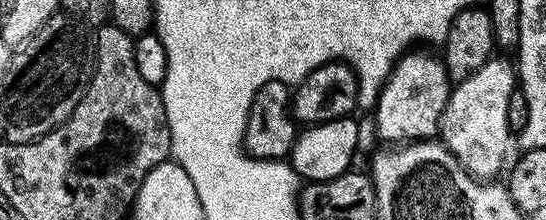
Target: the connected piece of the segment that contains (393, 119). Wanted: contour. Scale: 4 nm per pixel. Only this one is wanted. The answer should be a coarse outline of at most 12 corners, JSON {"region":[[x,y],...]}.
{"region":[[402,56],[378,94],[387,144],[439,134],[452,80],[441,58]]}

